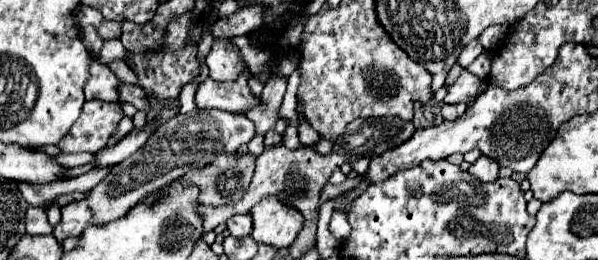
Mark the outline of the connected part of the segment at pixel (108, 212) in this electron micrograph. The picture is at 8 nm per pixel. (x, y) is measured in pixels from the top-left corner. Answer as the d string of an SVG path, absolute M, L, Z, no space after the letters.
M194 108L188 114L178 114L164 126L160 126L150 140L130 158L112 166L110 174L94 186L86 198L62 206L62 220L54 228L54 236L62 242L68 236L80 236L88 224L102 224L118 220L130 208L134 208L146 194L170 184L190 170L198 170L210 164L218 154L234 152L240 144L254 138L254 122L242 114L224 110Z

